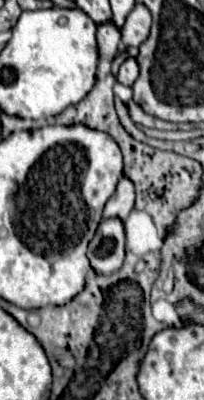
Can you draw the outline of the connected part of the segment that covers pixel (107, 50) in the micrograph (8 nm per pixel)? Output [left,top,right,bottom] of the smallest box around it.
[96,23,120,61]

